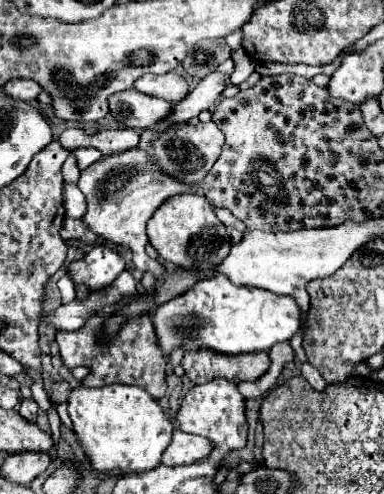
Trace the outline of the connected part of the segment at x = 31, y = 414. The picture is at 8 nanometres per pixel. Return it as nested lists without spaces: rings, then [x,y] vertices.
[[[28,397],[28,399],[22,399],[22,403],[20,403],[20,415],[22,417],[26,417],[26,419],[30,419],[30,421],[34,421],[36,419],[36,411],[38,411],[38,405],[36,405],[36,401],[32,399],[32,397]]]

